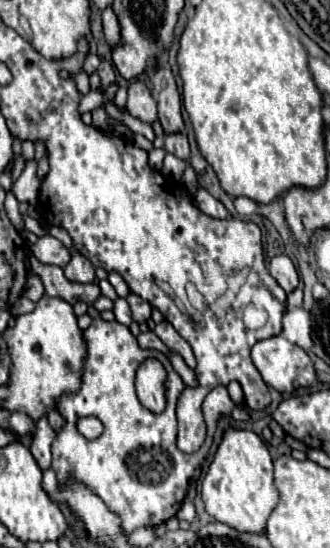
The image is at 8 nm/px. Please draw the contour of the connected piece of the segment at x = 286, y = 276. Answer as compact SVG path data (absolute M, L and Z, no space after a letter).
M280 254L280 256L270 258L268 272L270 272L270 276L282 286L282 290L284 290L286 294L290 294L290 292L298 286L296 268L294 268L292 260L290 260L286 254Z

